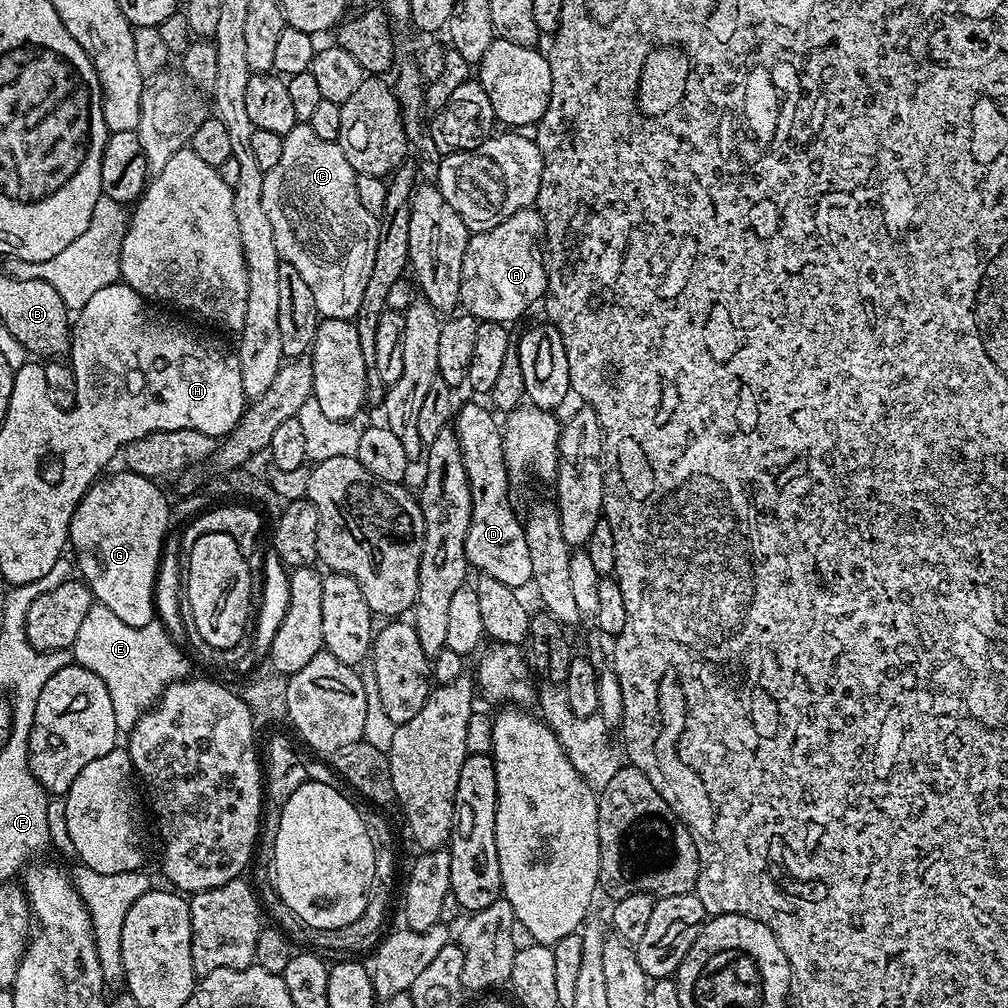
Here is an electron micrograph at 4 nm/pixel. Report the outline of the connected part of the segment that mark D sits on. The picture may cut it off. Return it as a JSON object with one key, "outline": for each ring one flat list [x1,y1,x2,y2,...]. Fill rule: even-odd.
{"outline":[[461,403,454,417,456,437,462,450,466,474,470,478,472,495,472,517,470,530,466,534,466,558,479,575,496,578,506,586,520,590,523,584,532,584,530,549,526,546,525,525,521,517,520,520,516,517,512,509,512,496,508,493,510,481,504,457,502,424,485,408,480,404]]}

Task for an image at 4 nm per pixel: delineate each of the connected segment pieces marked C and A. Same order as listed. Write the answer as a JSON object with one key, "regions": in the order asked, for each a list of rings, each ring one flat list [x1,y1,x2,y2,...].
{"regions":[[[307,122,296,123,283,138,282,158,278,166,264,173,262,182,262,206,266,206,270,226,274,226,274,246,281,261,294,266,310,286,323,319,354,321,373,269,380,221,366,210,366,206,362,206,358,198,356,171,350,162,346,162,346,154,337,141,318,138]],[[535,207,518,210,493,229,469,235,460,279,460,302,463,311,476,317,477,321,489,320,508,326,511,325,511,320,526,315,532,304,539,305,548,291,548,265,546,252,542,247,543,238,544,223]]]}

